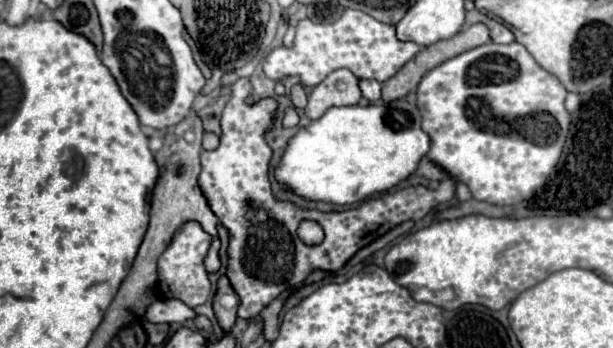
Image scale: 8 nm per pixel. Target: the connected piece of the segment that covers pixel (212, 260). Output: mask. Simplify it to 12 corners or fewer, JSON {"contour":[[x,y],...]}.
{"contour":[[214,236],[206,256],[206,270],[220,270],[220,240]]}

